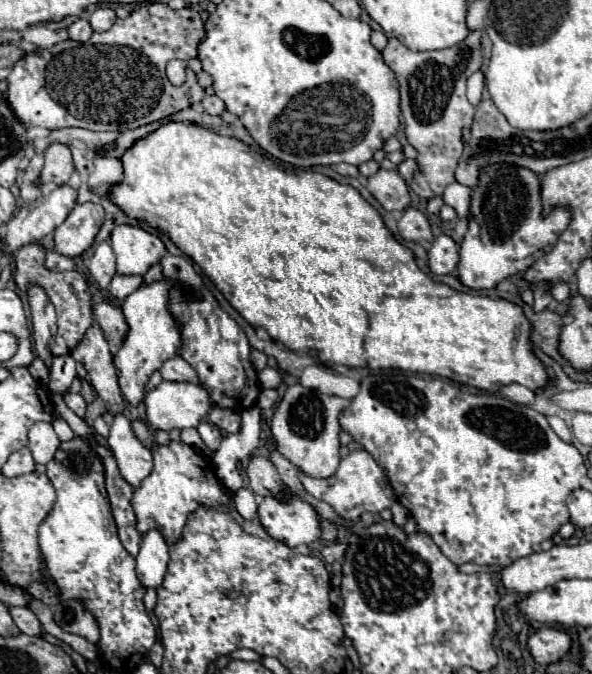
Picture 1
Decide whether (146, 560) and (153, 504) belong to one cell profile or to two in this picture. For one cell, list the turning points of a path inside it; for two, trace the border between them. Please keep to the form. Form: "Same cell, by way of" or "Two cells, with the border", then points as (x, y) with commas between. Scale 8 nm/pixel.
Two cells, with the border (142, 534), (146, 533), (147, 531), (150, 531), (151, 529), (158, 529), (164, 535), (164, 538), (168, 541), (169, 544)

